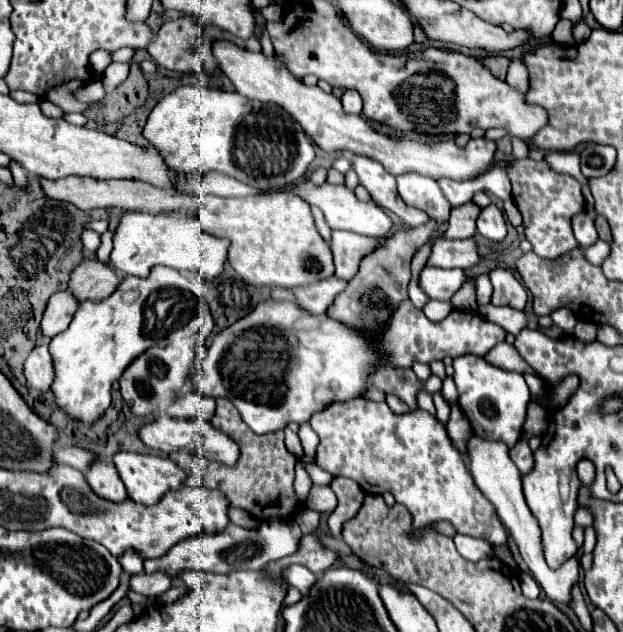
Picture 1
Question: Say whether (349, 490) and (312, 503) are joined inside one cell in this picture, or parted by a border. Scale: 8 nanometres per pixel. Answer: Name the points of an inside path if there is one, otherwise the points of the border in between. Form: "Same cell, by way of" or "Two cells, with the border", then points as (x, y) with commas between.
Two cells, with the border (330, 486), (331, 489), (335, 492), (335, 495), (338, 499), (337, 508), (332, 512)

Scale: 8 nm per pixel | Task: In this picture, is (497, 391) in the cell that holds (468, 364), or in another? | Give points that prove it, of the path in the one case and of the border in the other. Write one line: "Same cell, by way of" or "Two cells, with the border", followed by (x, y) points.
Same cell, by way of (466, 379), (486, 389)

